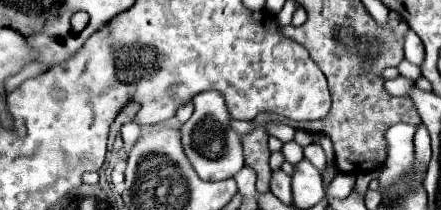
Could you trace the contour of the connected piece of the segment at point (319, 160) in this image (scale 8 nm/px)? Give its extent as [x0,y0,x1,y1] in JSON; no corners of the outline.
[305,144,326,175]

